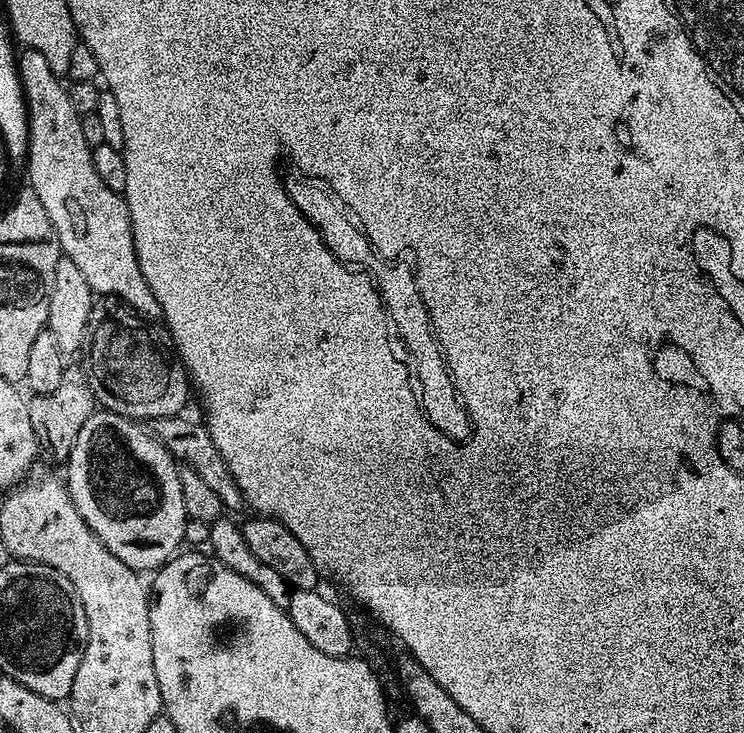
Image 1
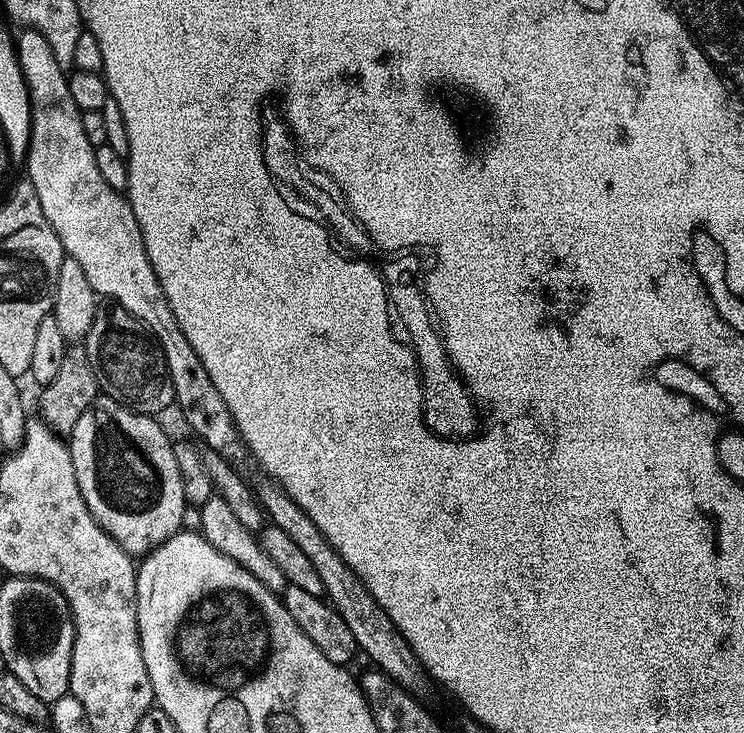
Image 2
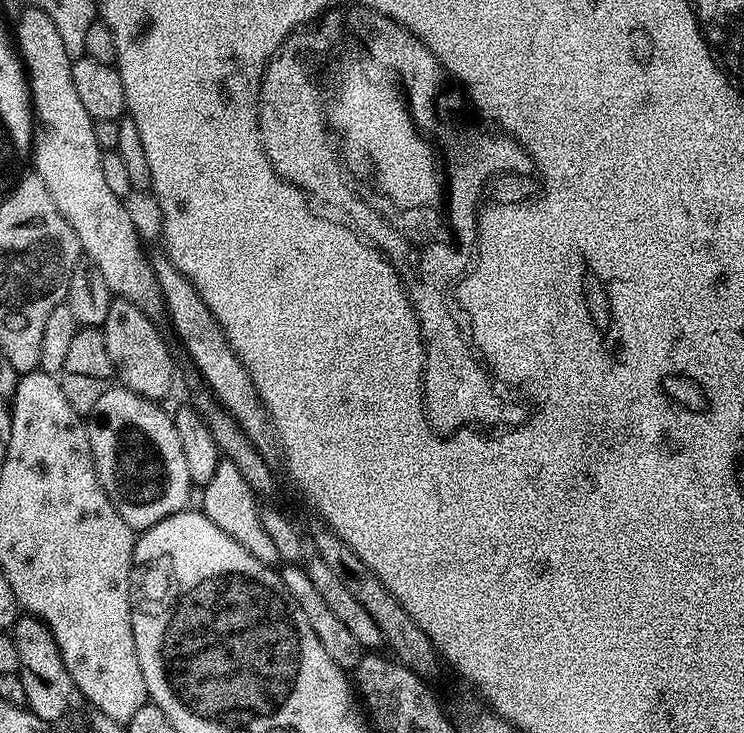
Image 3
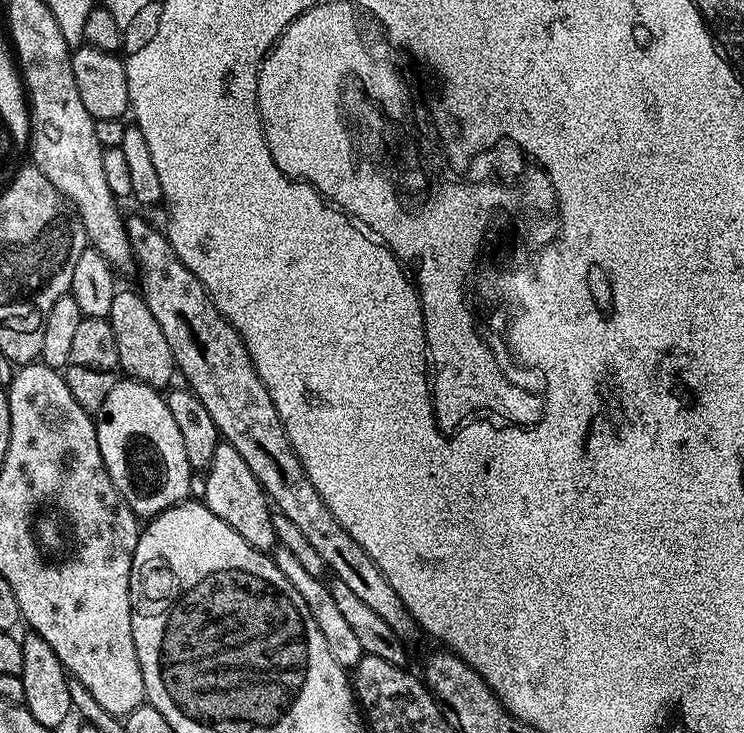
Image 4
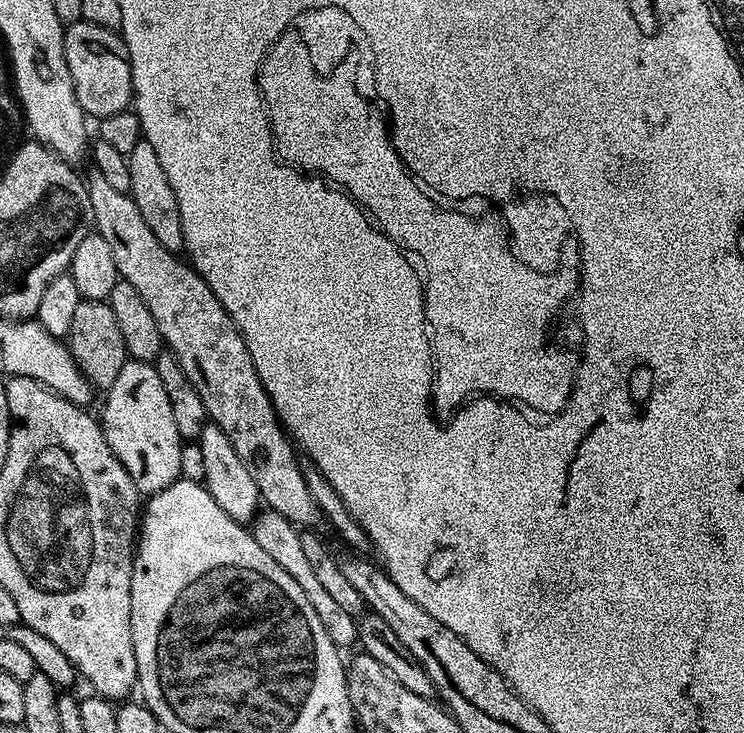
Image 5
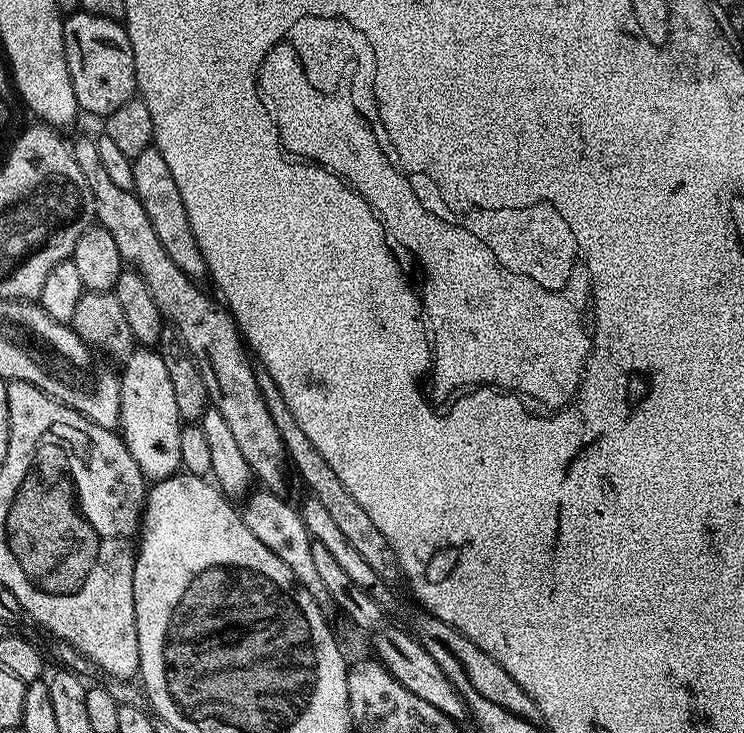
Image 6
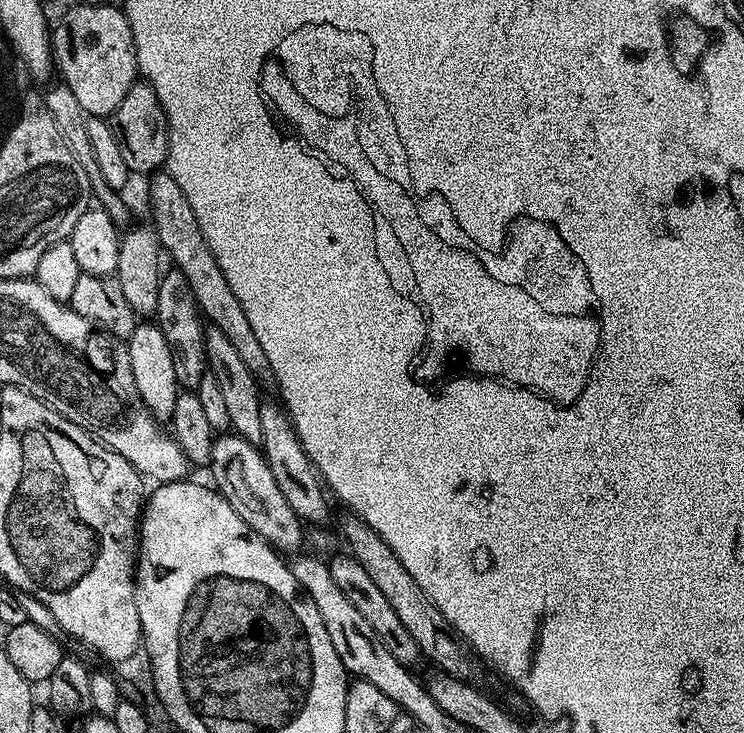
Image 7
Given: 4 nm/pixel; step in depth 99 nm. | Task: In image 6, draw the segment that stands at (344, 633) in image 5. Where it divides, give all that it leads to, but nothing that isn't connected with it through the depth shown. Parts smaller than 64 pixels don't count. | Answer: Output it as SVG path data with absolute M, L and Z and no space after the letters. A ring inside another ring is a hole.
M267 490L253 491L247 497L244 508L242 507L242 515L246 530L250 530L250 534L254 534L254 538L258 538L258 542L262 542L262 546L266 546L266 550L270 550L270 554L276 555L281 562L286 562L286 566L290 569L290 574L294 574L294 578L303 588L311 594L321 606L332 604L330 594L326 590L326 585L322 582L322 577L317 573L314 567L314 543L311 534L306 530L306 526L302 526L302 518L299 511L295 507L292 508L283 499L283 495L269 492Z

